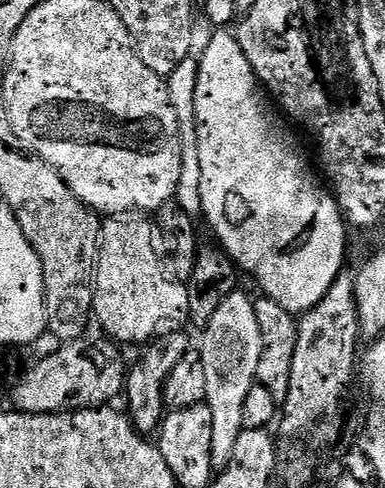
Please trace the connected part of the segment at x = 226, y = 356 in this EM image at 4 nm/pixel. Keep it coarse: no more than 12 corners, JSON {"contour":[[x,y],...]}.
{"contour":[[230,293],[202,330],[213,470],[241,435],[263,354],[255,301]]}

